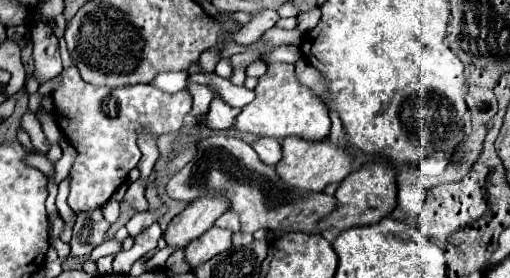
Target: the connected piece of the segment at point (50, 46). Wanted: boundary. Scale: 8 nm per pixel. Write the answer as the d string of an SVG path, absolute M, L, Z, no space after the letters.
M34 22L30 32L32 32L32 46L34 46L32 58L36 66L32 76L38 84L44 84L62 72L58 38L52 34L52 28L48 22Z

